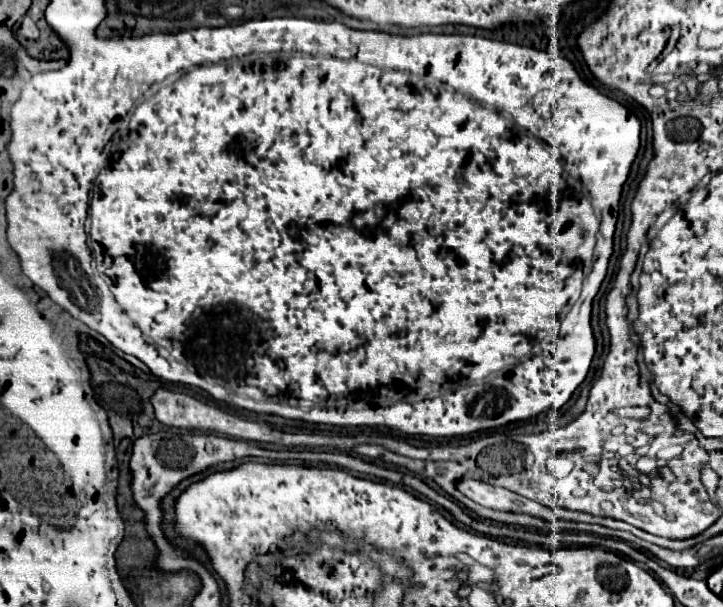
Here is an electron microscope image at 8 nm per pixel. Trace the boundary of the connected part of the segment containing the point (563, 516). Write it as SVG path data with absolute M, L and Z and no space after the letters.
M463 480L457 484L457 490L467 496L469 500L491 508L491 510L501 510L501 512L515 512L515 514L529 514L535 518L543 518L547 522L555 522L555 520L573 520L573 522L593 522L593 524L601 524L605 528L615 528L615 530L627 530L635 534L641 540L651 538L651 534L633 528L631 524L619 522L619 520L607 520L607 518L595 518L595 516L587 516L587 514L577 514L571 510L551 510L547 506L541 506L533 500L527 500L525 496L517 496L515 492L509 492L505 488L497 488L479 480Z

